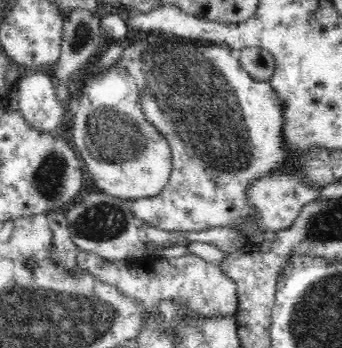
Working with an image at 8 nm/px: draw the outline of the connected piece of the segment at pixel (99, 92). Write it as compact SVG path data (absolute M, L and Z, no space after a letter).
M114 65L89 80L78 98L72 141L88 168L90 188L130 201L162 193L173 167L171 147L146 119L136 80L123 67Z

